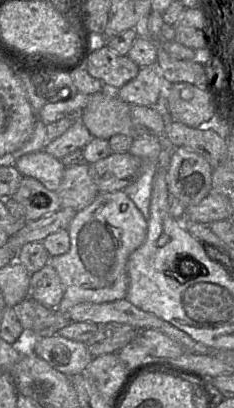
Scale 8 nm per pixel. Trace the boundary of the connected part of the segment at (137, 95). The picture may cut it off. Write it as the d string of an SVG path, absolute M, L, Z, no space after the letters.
M156 60L156 64L141 67L134 79L113 92L116 92L120 100L130 105L153 106L164 91L165 85L166 80Z

